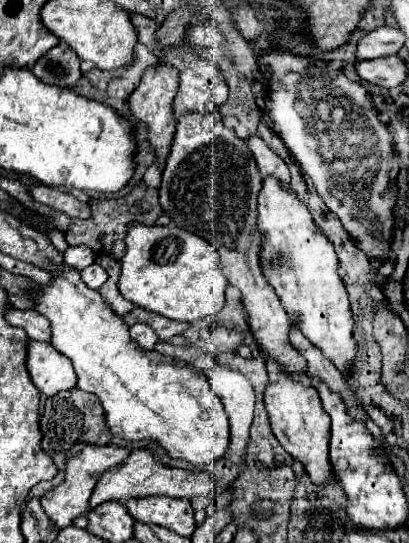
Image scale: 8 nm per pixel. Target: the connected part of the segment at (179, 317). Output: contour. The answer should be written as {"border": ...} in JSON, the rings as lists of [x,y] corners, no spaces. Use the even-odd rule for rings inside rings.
{"border":[[[143,224],[129,226],[125,238],[125,256],[121,258],[121,278],[119,278],[119,290],[125,300],[149,312],[161,314],[169,320],[191,324],[195,320],[209,318],[223,308],[225,286],[227,286],[227,278],[219,266],[215,248],[207,240],[191,232],[179,230],[177,226],[143,226]]]}

